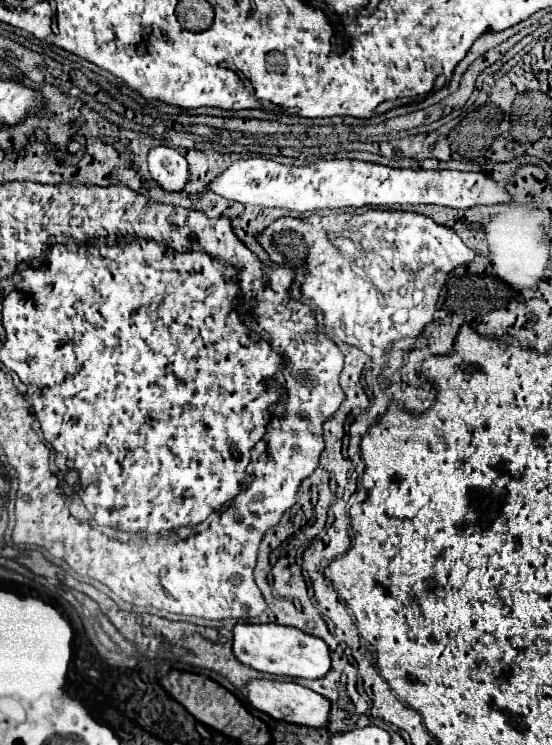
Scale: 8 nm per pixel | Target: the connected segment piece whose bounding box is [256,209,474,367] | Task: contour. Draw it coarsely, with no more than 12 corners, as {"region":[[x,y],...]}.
{"region":[[394,209],[280,217],[324,329],[386,367],[474,251]]}

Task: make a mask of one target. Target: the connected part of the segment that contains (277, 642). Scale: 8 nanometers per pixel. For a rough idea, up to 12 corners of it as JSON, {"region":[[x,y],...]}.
{"region":[[286,625],[234,627],[240,663],[322,679],[328,645]]}

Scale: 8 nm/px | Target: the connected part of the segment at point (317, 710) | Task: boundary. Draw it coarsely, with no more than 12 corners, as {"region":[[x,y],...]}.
{"region":[[252,679],[250,705],[322,729],[330,701],[290,681]]}

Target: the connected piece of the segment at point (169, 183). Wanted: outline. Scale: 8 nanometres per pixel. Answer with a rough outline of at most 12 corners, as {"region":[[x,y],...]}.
{"region":[[170,147],[148,151],[152,179],[182,193],[190,169]]}

